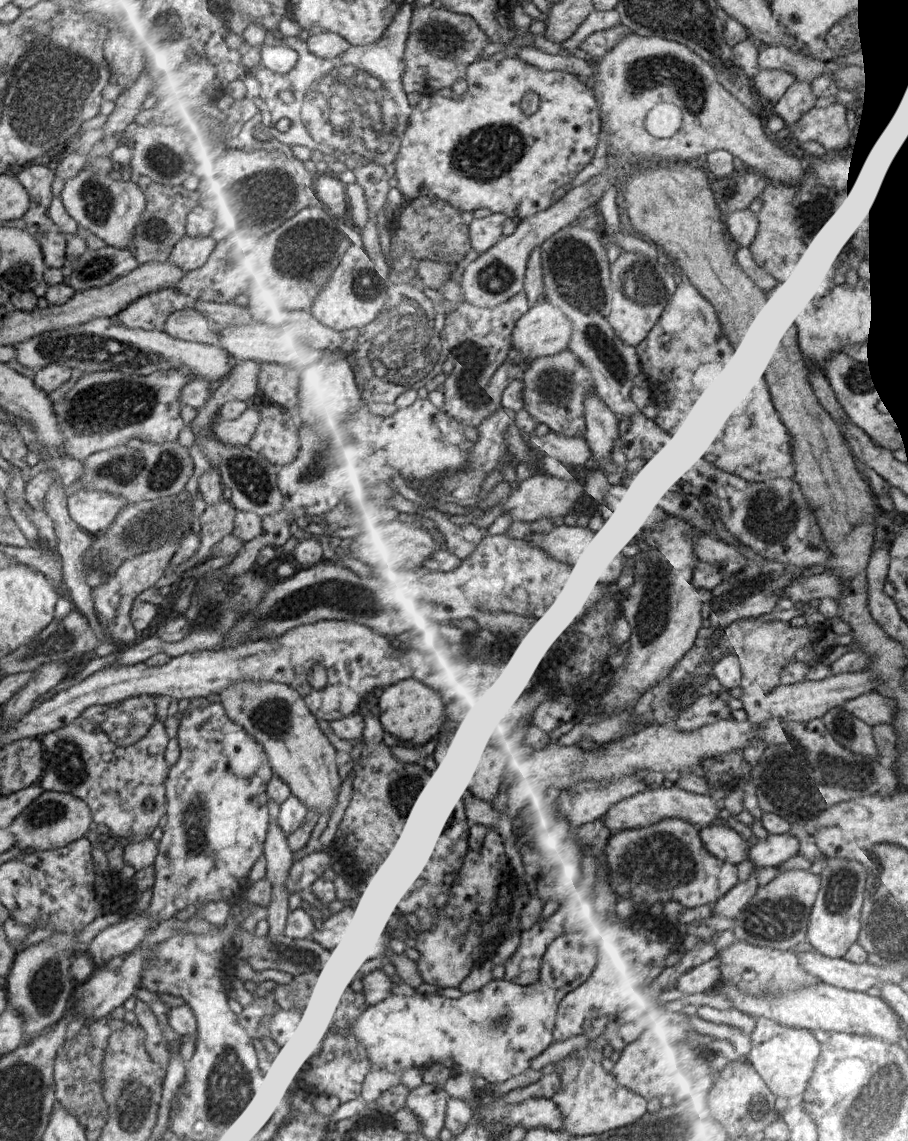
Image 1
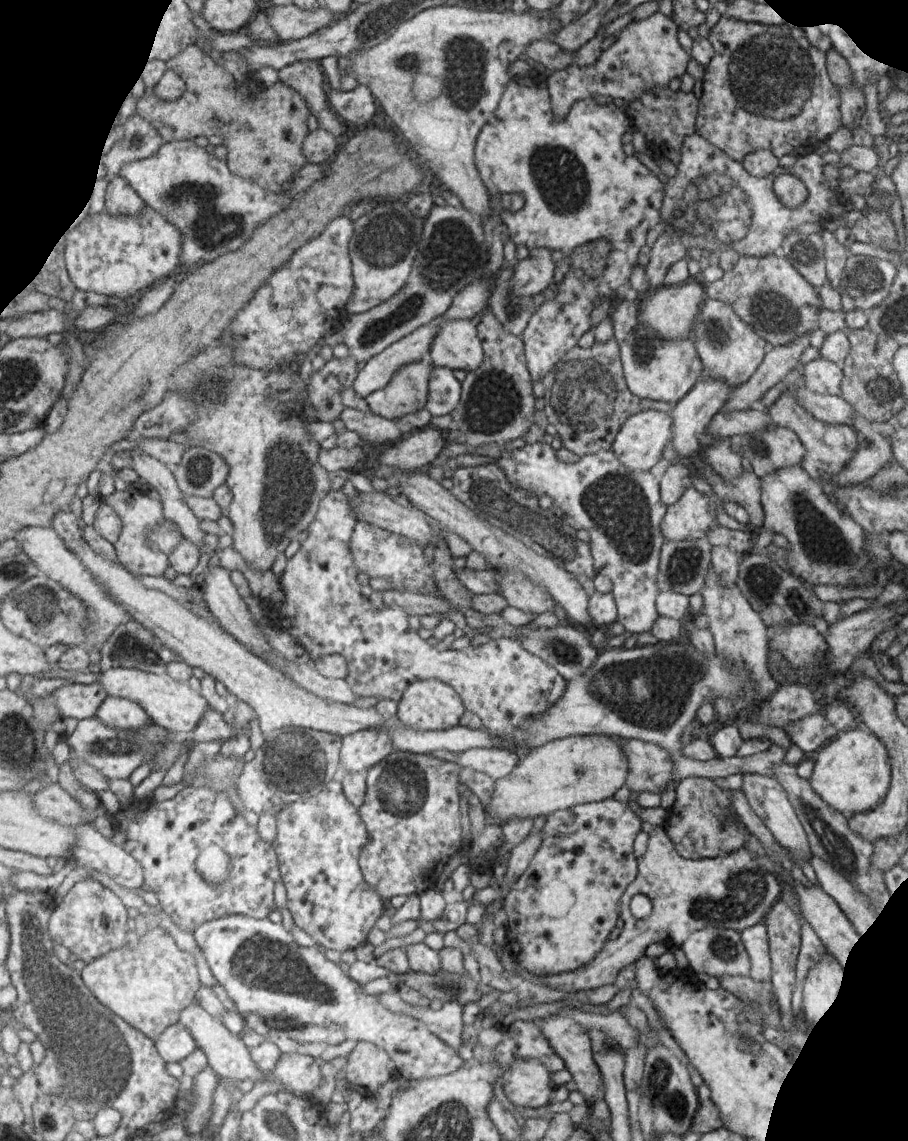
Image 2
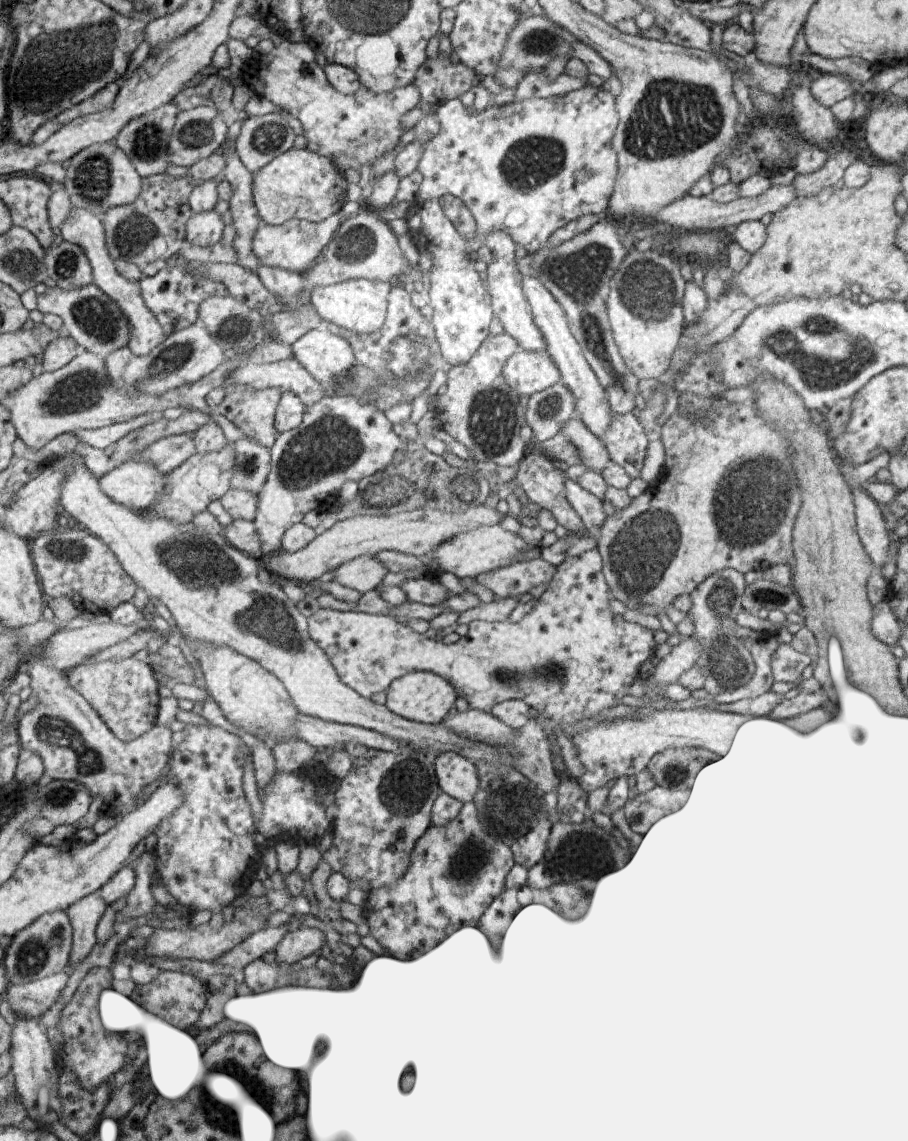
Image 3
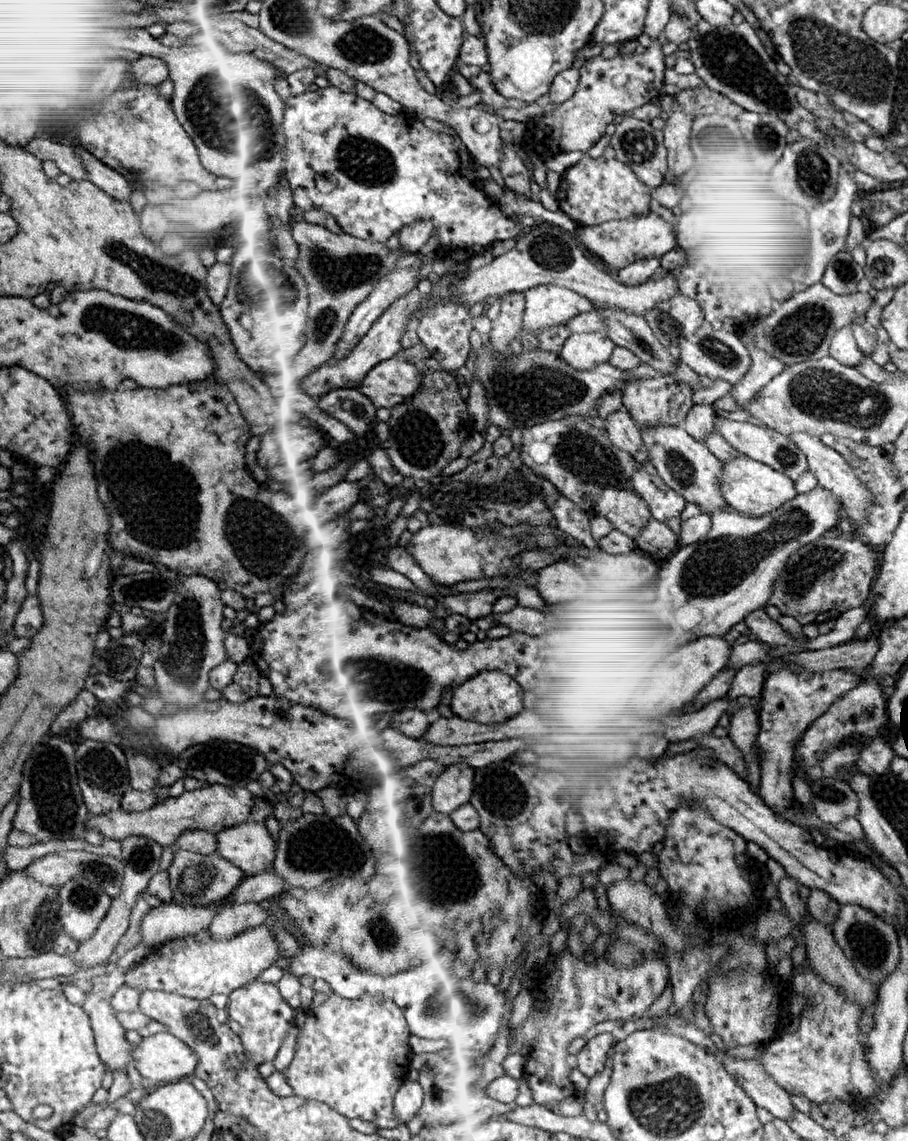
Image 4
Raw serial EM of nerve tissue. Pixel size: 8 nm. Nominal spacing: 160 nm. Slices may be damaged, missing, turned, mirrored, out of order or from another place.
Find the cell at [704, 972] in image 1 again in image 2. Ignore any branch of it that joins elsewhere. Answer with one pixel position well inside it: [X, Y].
[96, 852]

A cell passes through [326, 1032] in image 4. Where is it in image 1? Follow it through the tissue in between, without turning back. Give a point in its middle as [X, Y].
[593, 1103]

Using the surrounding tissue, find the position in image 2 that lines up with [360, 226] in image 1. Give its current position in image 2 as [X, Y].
[651, 307]

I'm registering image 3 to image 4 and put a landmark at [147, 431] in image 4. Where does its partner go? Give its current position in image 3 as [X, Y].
[759, 437]

